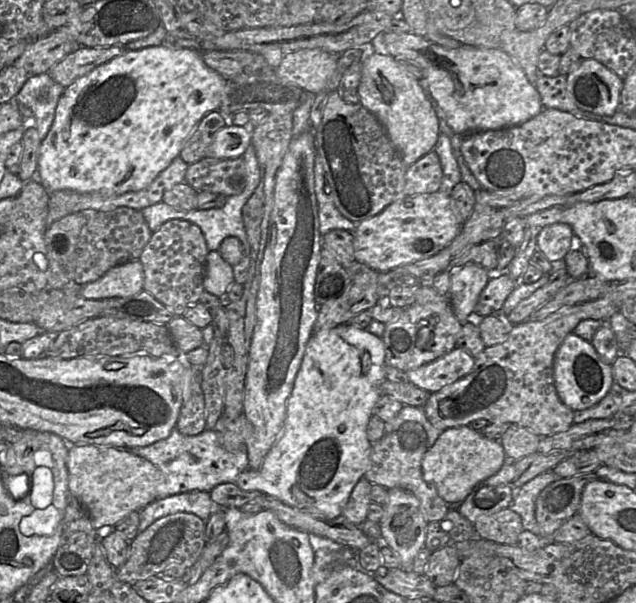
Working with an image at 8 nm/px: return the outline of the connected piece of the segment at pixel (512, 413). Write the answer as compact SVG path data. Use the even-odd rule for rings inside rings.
M600 297L596 300L579 305L565 307L537 321L524 321L513 326L508 338L485 349L475 358L472 370L440 391L431 393L422 407L428 421L436 428L445 430L450 427L466 426L476 419L486 419L489 423L522 426L540 437L547 437L566 431L572 424L574 412L559 398L553 379L553 363L555 354L565 339L574 332L579 322L585 319L595 319L602 322L620 311L612 297Z

